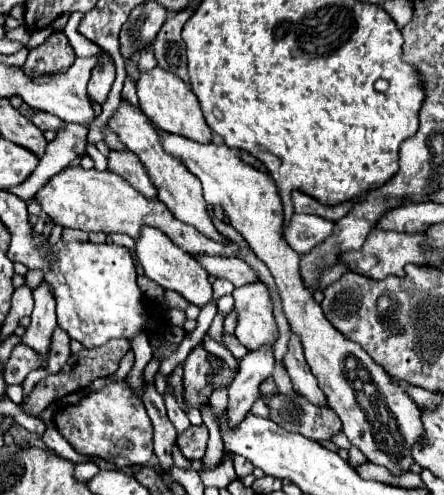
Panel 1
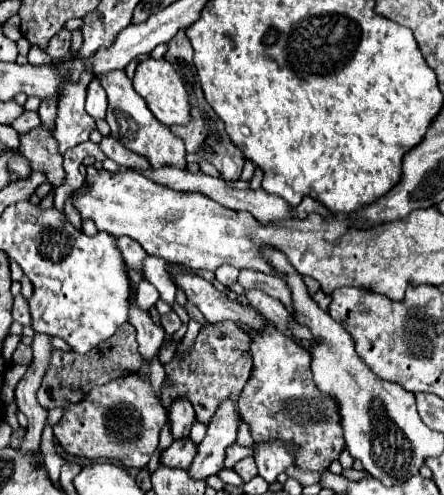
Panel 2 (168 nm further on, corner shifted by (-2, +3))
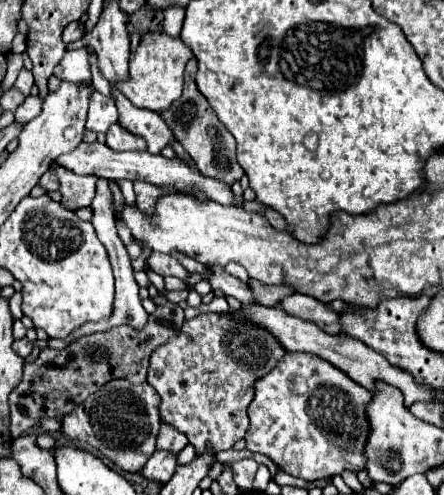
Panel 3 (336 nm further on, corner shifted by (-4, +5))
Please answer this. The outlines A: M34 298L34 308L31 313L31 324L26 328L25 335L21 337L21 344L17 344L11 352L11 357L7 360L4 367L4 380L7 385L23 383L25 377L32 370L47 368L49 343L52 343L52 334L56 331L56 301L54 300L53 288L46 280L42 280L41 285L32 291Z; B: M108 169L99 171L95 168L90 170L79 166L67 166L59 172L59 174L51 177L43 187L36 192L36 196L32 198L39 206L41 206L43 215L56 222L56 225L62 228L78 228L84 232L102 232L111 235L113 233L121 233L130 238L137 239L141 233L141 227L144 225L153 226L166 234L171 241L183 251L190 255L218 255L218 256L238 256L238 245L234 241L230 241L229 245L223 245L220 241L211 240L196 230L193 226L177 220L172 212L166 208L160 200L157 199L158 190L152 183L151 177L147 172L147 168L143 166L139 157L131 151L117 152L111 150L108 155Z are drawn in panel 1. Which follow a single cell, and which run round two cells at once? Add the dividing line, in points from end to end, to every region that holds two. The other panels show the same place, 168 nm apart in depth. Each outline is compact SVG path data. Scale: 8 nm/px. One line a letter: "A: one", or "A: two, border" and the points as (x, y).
A: two, border (22, 343), (34, 350), (45, 357)
B: two, border (107, 169), (124, 177), (147, 199), (156, 199)

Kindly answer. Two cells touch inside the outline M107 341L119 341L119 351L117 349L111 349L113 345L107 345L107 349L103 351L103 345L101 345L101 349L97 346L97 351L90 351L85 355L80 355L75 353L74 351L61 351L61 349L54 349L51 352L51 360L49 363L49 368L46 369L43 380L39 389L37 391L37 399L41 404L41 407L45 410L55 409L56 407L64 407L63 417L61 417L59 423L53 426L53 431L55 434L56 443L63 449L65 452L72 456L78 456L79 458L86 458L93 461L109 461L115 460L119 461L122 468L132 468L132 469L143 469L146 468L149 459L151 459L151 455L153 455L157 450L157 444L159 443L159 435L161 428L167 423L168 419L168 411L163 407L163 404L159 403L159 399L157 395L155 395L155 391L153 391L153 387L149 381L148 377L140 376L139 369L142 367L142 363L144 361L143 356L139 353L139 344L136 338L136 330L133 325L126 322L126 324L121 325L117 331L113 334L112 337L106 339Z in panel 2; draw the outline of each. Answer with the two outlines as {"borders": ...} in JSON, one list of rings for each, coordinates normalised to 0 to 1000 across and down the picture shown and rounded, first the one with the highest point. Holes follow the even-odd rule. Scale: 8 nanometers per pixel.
{"borders":[[[[284,651],[259,669],[252,681],[239,687],[268,689],[268,709],[250,705],[255,697],[241,697],[241,705],[232,709],[232,697],[227,697],[227,705],[218,699],[218,709],[203,709],[191,717],[173,715],[162,707],[137,709],[137,705],[122,705],[115,711],[110,743],[104,745],[81,796],[97,826],[135,824],[149,816],[185,810],[194,794],[200,794],[212,782],[236,778],[243,770],[286,760],[286,756],[309,754],[318,745],[324,723],[313,713],[313,695],[300,657]]],[[[313,752],[252,766],[236,778],[212,782],[194,794],[185,810],[149,816],[133,855],[119,861],[126,895],[146,913],[178,925],[209,931],[268,931],[275,945],[329,945],[340,919],[354,909],[363,865],[376,855],[378,830],[358,814],[333,762],[315,760]]]]}

